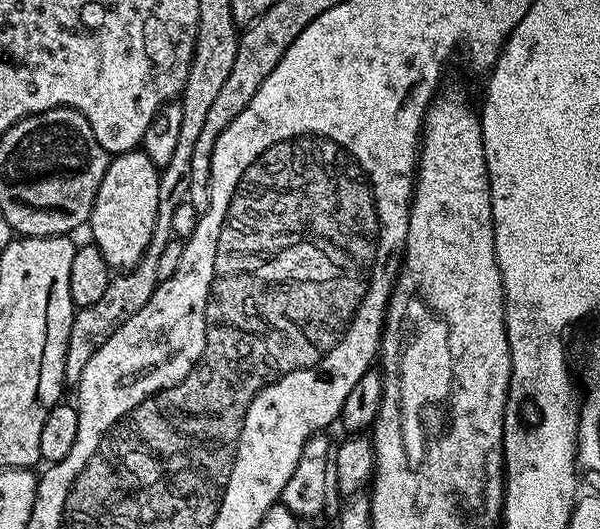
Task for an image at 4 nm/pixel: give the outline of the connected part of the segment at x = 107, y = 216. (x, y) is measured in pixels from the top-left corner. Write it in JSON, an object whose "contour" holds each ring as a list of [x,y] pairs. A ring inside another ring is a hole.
{"contour":[[[141,148],[131,149],[128,153],[120,153],[110,158],[110,166],[100,183],[100,191],[96,191],[94,206],[90,212],[88,230],[92,236],[93,244],[104,255],[104,259],[110,264],[111,270],[129,271],[144,255],[148,243],[152,239],[152,231],[156,227],[156,207],[160,199],[160,179],[158,178],[159,166],[148,159]]]}

